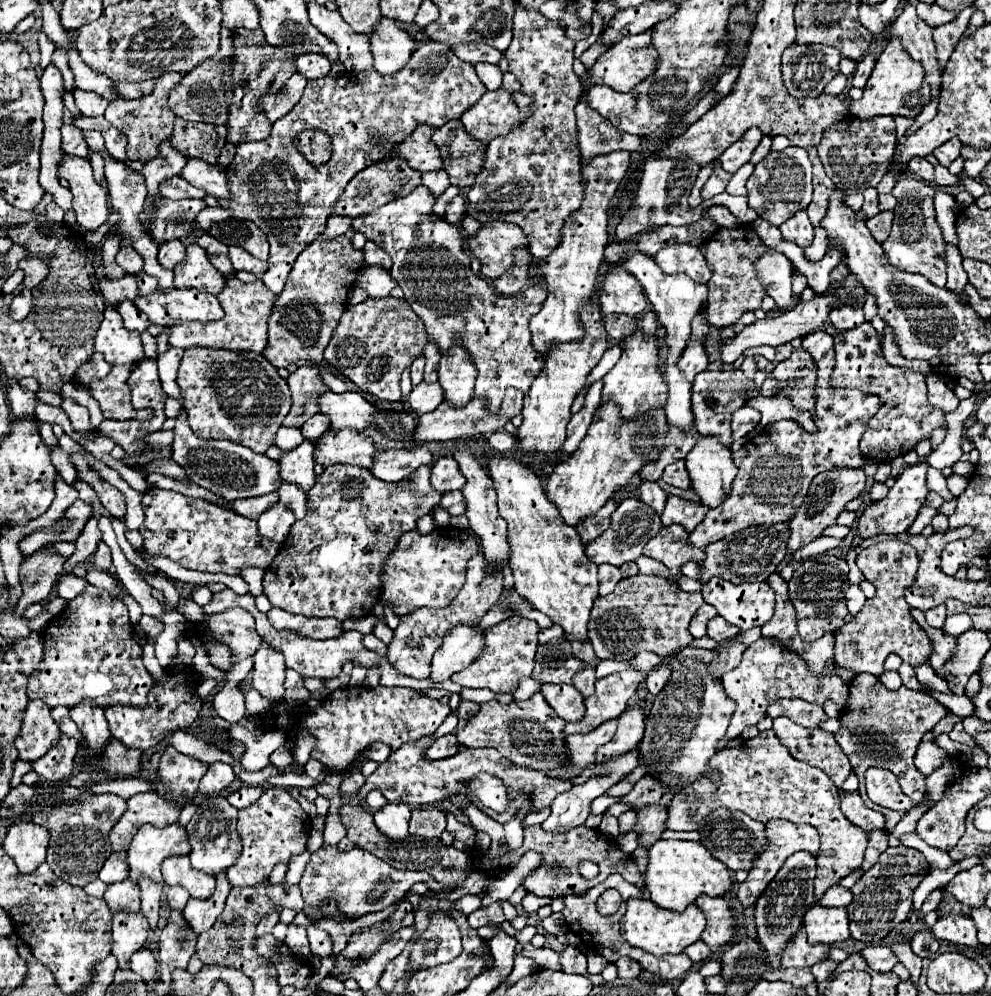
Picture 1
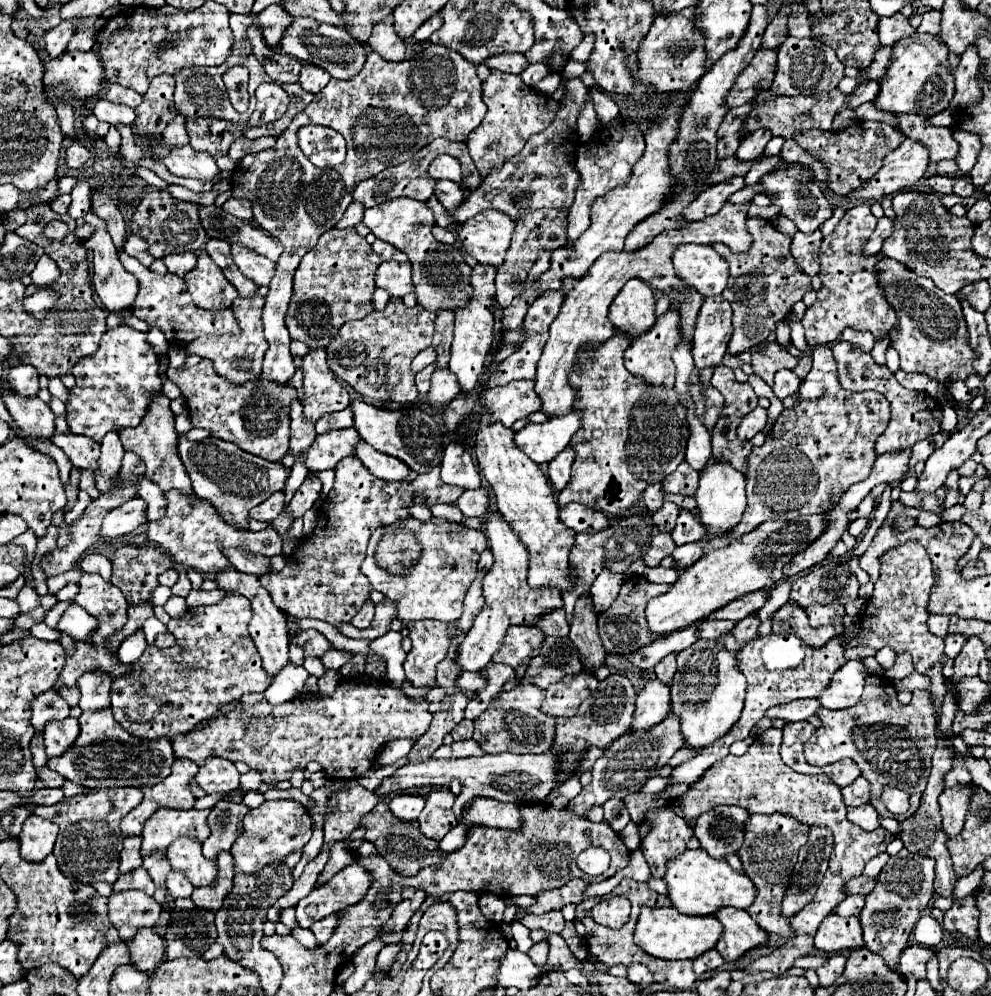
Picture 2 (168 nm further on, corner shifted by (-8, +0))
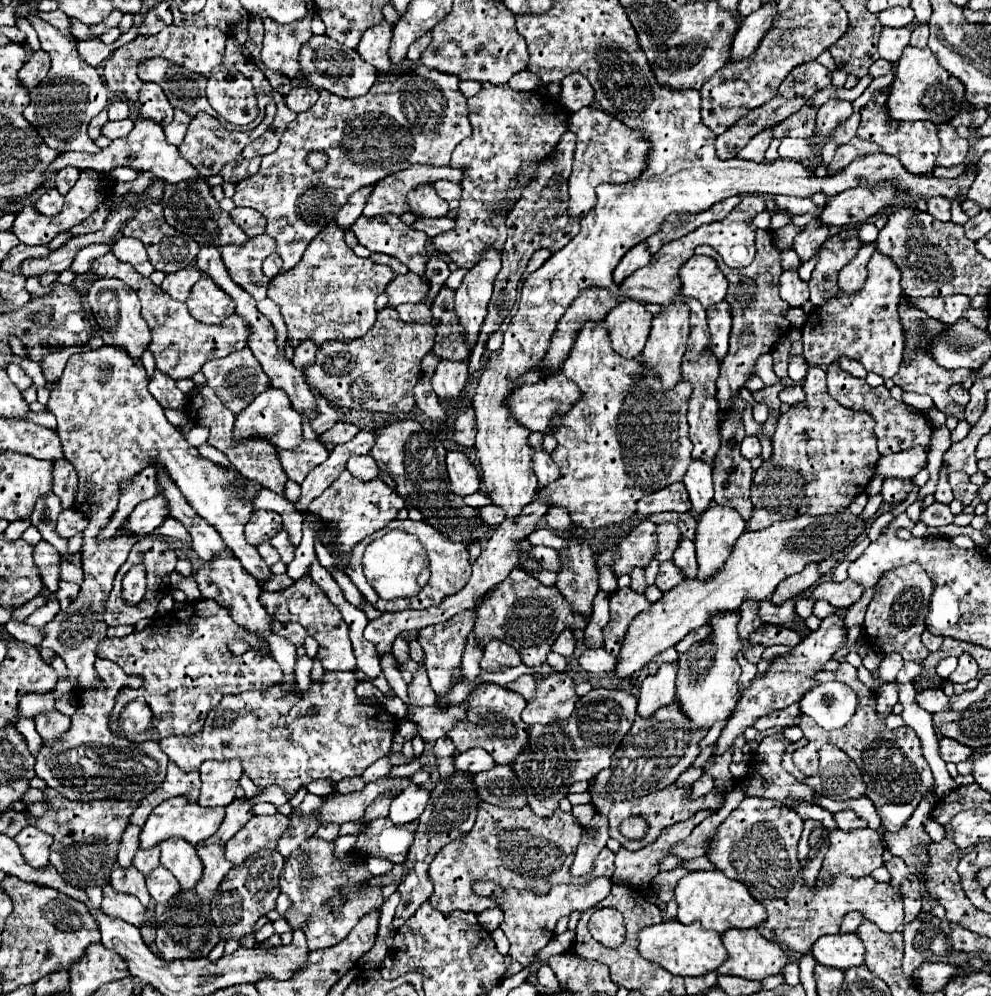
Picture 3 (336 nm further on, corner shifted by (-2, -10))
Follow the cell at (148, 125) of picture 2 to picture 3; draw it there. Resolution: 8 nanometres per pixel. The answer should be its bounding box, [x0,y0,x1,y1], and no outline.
[138,82,174,126]

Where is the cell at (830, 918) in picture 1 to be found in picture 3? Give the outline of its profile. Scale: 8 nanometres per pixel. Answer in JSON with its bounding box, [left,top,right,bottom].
[812,934,864,970]

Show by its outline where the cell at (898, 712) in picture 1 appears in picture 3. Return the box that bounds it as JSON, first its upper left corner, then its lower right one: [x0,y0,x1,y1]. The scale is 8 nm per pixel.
[792,662,934,832]

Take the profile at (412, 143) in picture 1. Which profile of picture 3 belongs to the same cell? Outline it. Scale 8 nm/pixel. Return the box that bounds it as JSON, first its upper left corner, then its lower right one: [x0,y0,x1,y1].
[434,180,462,210]

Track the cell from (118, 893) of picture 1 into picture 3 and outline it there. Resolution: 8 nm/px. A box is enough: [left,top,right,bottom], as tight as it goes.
[110,864,150,906]

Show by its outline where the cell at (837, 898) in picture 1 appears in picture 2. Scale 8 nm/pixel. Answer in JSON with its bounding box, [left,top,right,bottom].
[834,894,864,916]

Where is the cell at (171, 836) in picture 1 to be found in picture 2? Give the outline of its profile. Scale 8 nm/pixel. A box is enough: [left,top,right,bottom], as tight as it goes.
[140,810,210,854]

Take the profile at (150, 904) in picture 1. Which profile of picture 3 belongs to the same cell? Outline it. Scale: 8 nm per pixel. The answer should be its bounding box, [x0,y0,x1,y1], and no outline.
[134,846,160,872]

